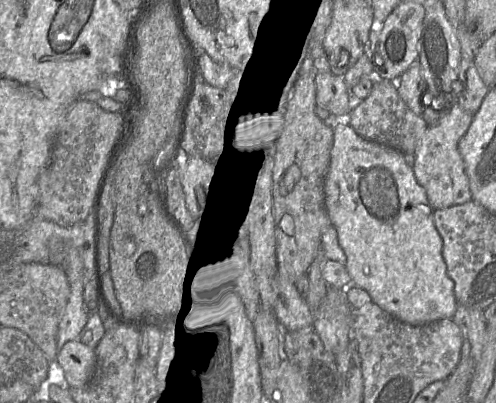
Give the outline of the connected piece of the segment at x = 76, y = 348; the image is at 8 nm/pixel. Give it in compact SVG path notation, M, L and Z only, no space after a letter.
M79 340L66 342L57 354L70 387L84 387L92 379L96 369L95 349Z

